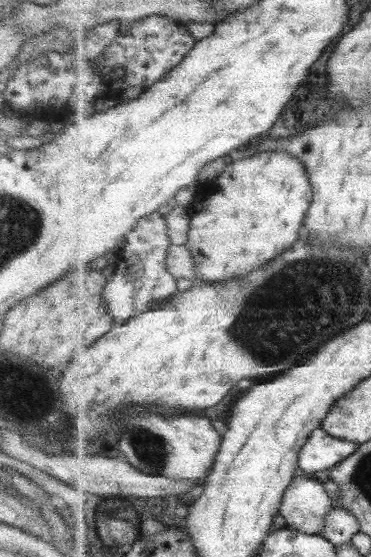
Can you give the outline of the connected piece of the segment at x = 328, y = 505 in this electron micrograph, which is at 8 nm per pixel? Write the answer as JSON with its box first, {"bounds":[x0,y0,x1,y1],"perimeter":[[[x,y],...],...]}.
{"bounds":[281,473,339,535],"perimeter":[[[300,473],[295,477],[291,488],[287,491],[281,515],[288,521],[290,529],[312,535],[321,535],[327,527],[329,515],[339,506],[339,503],[328,493],[328,489],[322,481],[316,478],[306,478]]]}

